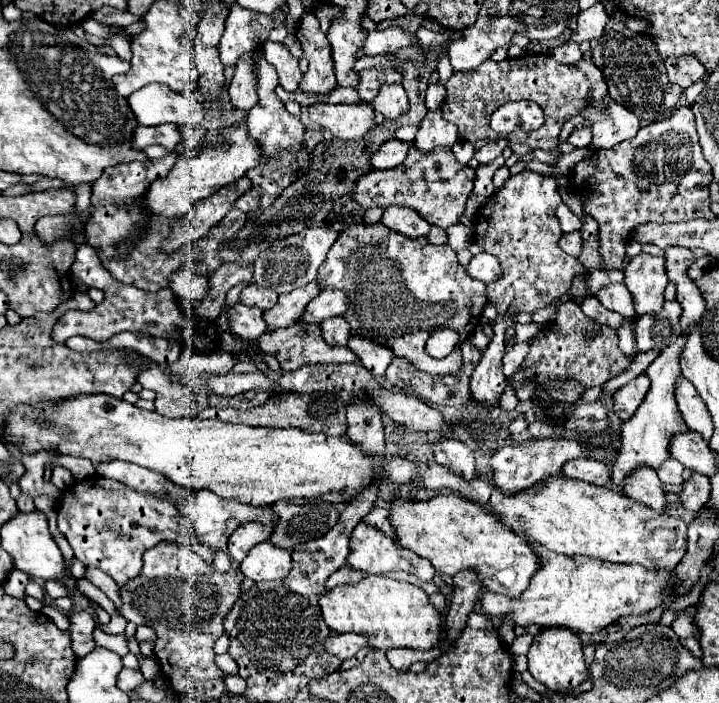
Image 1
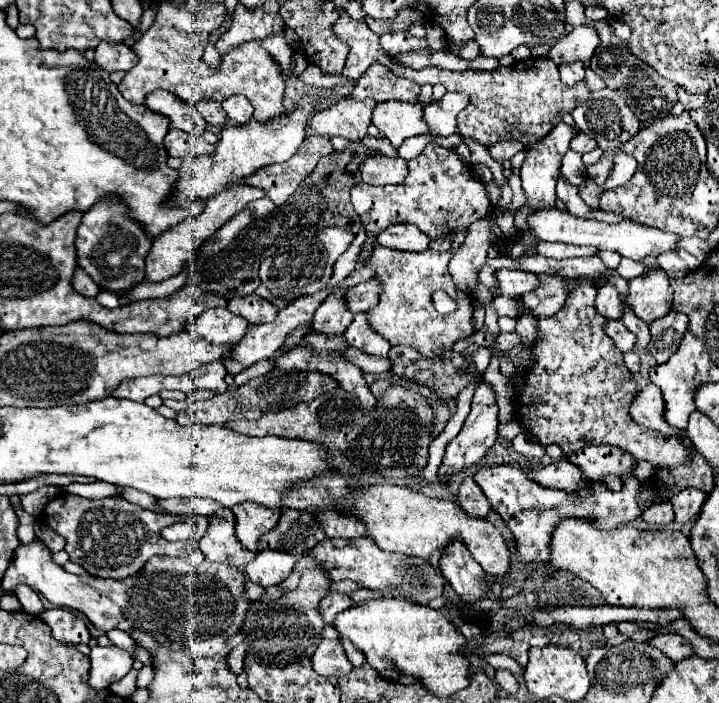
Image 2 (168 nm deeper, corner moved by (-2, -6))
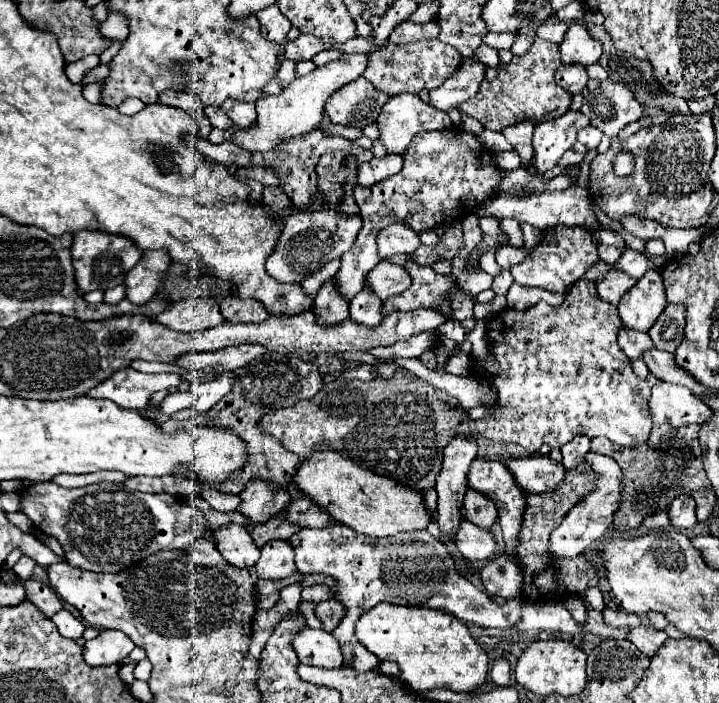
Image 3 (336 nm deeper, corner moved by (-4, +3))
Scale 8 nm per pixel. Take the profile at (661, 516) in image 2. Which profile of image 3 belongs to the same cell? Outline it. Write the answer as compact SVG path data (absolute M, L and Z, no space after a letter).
M657 512L649 518L643 520L643 526L647 530L665 530L669 526L669 518L667 518L667 512Z

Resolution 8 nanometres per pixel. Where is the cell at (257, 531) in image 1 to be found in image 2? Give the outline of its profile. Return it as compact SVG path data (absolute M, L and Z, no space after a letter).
M241 503L233 507L235 513L235 535L251 553L259 553L259 539L277 527L279 509L257 507L255 503Z

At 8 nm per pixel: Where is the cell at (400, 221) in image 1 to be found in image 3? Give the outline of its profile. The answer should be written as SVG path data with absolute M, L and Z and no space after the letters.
M391 224L385 230L381 230L377 244L379 244L381 260L385 260L393 254L411 254L421 246L419 234L415 234L413 230L407 230L405 226L399 226L399 224Z

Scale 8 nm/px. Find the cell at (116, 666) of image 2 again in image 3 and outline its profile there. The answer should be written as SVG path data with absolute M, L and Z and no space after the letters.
M101 630L97 638L87 640L83 646L83 658L91 666L121 664L135 648L133 640L119 630Z

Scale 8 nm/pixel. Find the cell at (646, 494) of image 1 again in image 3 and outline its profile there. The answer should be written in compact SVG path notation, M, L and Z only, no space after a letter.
M575 436L573 440L569 440L567 444L561 446L561 454L563 454L563 466L567 470L579 466L585 458L585 454L589 452L589 444L591 440L587 436Z

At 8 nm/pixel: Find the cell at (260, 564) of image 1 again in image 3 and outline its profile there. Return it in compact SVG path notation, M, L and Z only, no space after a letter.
M279 540L267 542L267 546L261 548L261 558L255 570L259 578L265 578L265 580L283 580L295 574L297 568L295 568L293 550L289 542L279 542Z

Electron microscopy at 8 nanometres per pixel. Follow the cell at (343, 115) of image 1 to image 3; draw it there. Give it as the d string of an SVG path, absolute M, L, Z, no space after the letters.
M359 76L327 100L325 114L333 124L363 128L377 122L381 108L389 98L389 94L379 92L371 82L367 82L367 78Z

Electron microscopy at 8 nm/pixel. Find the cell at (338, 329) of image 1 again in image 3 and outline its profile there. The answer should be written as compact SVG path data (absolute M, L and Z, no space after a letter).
M447 128L437 132L417 134L403 154L403 170L387 182L363 188L355 186L355 200L361 208L359 216L363 228L355 240L355 246L341 256L341 268L335 278L339 278L339 290L351 300L365 282L365 276L379 262L375 242L377 234L393 222L403 222L415 232L431 230L439 224L453 224L461 216L469 216L475 206L483 204L491 194L501 192L501 180L507 172L495 164L495 156L485 144L459 128Z

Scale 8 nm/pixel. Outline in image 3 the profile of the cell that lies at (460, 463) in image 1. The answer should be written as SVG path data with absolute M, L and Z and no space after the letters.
M467 490L463 506L465 506L465 518L469 522L473 522L483 530L491 530L491 526L497 520L497 510L489 498L483 498L479 494L473 494L473 490Z

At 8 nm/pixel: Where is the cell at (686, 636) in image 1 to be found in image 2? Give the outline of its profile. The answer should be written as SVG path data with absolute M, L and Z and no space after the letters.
M663 633L663 635L657 635L655 639L651 639L649 643L659 647L661 651L665 651L665 655L669 655L675 663L695 655L691 643L683 635L679 635L679 633Z

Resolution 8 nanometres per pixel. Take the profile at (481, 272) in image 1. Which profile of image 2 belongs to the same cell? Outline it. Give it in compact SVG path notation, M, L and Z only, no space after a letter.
M499 269L499 271L495 271L495 285L501 295L521 297L523 293L533 291L533 287L537 287L537 277L533 273L525 273L525 271Z

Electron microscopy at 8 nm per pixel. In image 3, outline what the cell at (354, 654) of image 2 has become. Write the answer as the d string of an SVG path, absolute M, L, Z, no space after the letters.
M335 600L319 602L315 608L315 616L321 620L323 630L333 632L335 626L339 624L339 618L343 616L343 606L339 606L339 602L335 602Z

